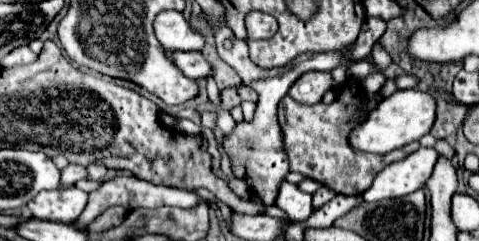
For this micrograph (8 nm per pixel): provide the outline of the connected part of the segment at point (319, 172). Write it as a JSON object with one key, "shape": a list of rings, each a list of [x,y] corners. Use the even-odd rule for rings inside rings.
{"shape":[[[356,81],[346,83],[344,91],[340,97],[326,105],[326,103],[314,103],[314,105],[304,105],[296,103],[290,95],[286,95],[280,105],[278,105],[278,121],[282,129],[282,143],[284,151],[290,161],[290,171],[300,173],[304,177],[310,177],[318,181],[320,185],[344,193],[344,195],[360,195],[364,193],[372,179],[376,177],[378,171],[384,169],[384,165],[404,159],[412,151],[420,147],[420,143],[410,143],[406,147],[394,149],[392,153],[386,155],[370,155],[370,153],[354,153],[348,145],[348,133],[358,125],[362,119],[354,119],[354,113],[360,109],[364,91]]]}

